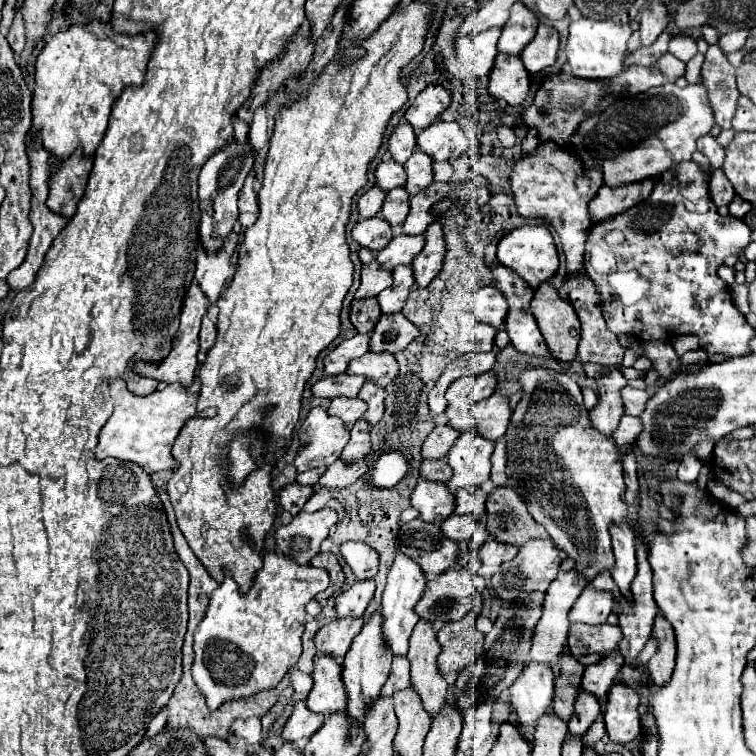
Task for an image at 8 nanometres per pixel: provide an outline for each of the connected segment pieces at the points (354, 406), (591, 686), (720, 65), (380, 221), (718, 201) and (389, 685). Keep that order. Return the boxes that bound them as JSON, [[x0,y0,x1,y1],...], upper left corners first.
[[328,396,368,428],[582,650,624,698],[702,44,740,130],[352,216,392,252],[710,170,734,206],[382,656,410,696]]

